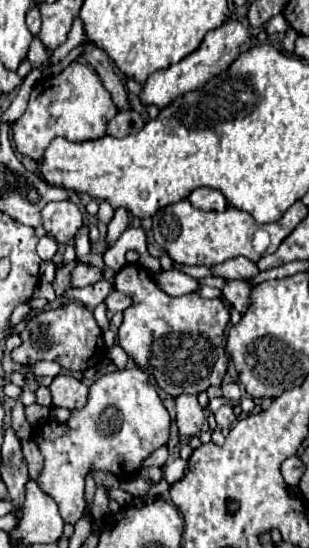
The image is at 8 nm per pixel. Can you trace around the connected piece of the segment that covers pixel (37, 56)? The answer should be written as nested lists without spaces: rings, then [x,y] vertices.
[[[34,37],[34,41],[32,41],[32,45],[30,45],[28,61],[32,63],[32,67],[34,67],[34,69],[44,67],[44,65],[46,65],[46,61],[48,61],[48,51],[46,51],[46,47],[40,43],[40,39],[36,39],[36,37]]]

